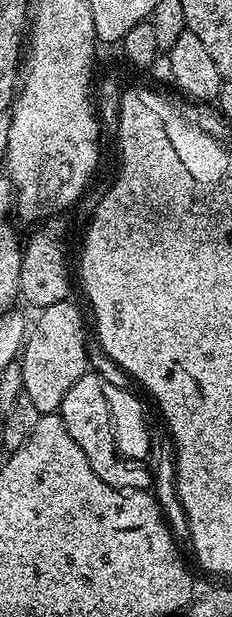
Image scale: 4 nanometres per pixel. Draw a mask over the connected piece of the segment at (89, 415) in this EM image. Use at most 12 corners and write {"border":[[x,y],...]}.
{"border":[[89,371],[58,410],[102,483],[144,491],[117,453],[105,381]]}

